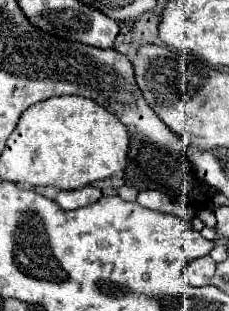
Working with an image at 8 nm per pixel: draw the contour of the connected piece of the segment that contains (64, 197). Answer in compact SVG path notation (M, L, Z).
M84 186L84 188L78 188L78 190L70 190L70 192L58 192L58 196L54 200L64 210L76 210L76 208L82 208L82 206L96 202L100 196L102 196L102 192L98 188Z

